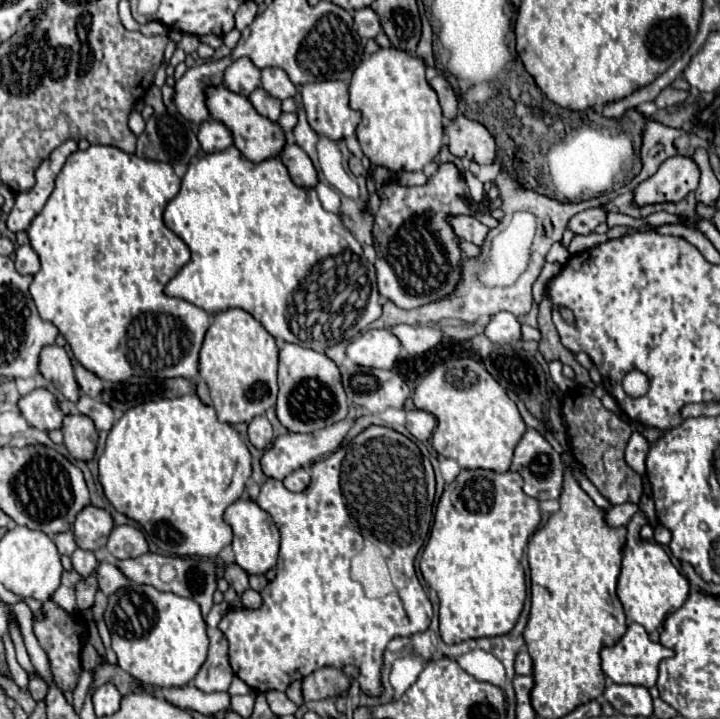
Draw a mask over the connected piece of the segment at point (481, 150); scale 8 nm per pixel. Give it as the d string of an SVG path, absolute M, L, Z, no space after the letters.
M457 116L449 128L445 128L449 134L449 150L459 158L469 158L481 166L493 164L497 156L497 144L491 132L465 116Z

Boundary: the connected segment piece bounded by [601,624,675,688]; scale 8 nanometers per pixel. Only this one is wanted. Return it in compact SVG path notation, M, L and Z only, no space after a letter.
M629 624L625 636L611 648L601 650L601 668L607 678L615 684L639 684L645 688L655 686L657 680L657 666L663 658L671 658L675 652L661 646L659 642L651 642L645 628L639 624Z

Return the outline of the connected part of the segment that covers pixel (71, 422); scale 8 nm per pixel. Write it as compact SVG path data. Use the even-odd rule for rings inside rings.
M71 414L65 416L63 420L63 438L65 438L65 448L75 460L91 462L95 448L97 448L97 428L91 424L87 416Z

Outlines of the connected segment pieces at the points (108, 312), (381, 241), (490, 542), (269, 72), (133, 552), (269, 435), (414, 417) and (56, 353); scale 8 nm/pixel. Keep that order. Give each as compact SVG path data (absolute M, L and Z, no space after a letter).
M89 146L87 150L77 150L67 158L63 170L59 172L59 176L55 180L53 194L49 196L43 210L33 218L31 226L27 228L31 248L41 258L41 270L35 274L33 284L29 288L29 292L35 300L35 306L43 320L49 320L59 328L59 332L69 342L73 356L79 360L79 364L83 368L87 368L89 372L97 374L101 380L115 382L115 380L127 380L131 376L155 376L155 378L179 378L181 376L181 378L193 380L199 374L199 350L201 350L205 332L211 324L211 318L201 308L197 308L185 300L169 298L163 294L165 284L177 274L177 270L181 270L181 266L185 266L189 262L187 244L175 232L171 232L163 222L163 210L169 204L169 200L179 192L179 186L181 186L181 180L175 176L171 164L143 160L143 158L137 158L135 154L127 154L115 146Z
M451 162L439 164L435 174L423 186L403 186L387 182L377 188L379 208L373 210L373 244L377 250L377 282L383 298L395 302L399 308L411 310L449 298L461 282L461 268L465 252L459 246L449 218L475 216L475 212L489 214L489 196L475 202L467 196L467 184L459 168Z
M461 470L459 476L445 486L445 492L437 504L427 548L423 550L419 562L425 582L439 596L439 632L445 644L507 634L523 610L527 586L521 560L529 536L539 526L541 512L539 501L527 496L522 486L521 476L511 470L503 474L491 470Z
M263 68L261 84L273 98L285 100L295 96L295 84L289 80L289 76L281 68Z
M115 526L113 532L109 534L107 550L117 558L117 560L127 560L127 558L137 558L149 552L147 540L141 534L141 530L133 526Z
M255 416L255 420L249 422L249 442L257 450L265 450L273 440L273 430L271 424L265 416Z
M411 410L407 412L407 422L405 428L421 442L427 442L431 438L431 432L435 428L435 416L423 410Z
M55 344L43 346L39 356L39 372L55 384L55 388L71 402L79 398L79 386L73 376L71 360L65 352L65 348L59 348Z

